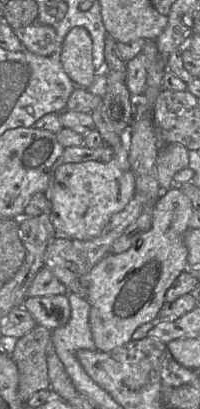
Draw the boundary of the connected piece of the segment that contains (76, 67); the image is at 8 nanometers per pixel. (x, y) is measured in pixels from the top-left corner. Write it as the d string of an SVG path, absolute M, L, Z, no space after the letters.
M74 27L68 32L62 43L60 59L76 87L88 89L97 71L93 64L92 38L85 28Z

